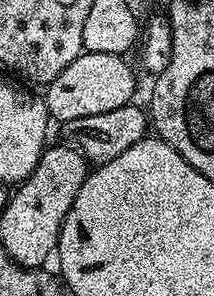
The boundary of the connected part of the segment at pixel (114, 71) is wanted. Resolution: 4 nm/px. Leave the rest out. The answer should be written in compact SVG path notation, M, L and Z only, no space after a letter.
M81 52L66 70L58 74L43 89L44 104L56 120L71 122L78 118L90 118L90 114L106 114L106 110L118 110L133 103L136 92L136 76L123 55Z

